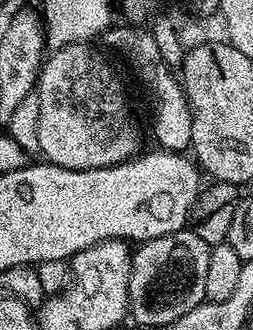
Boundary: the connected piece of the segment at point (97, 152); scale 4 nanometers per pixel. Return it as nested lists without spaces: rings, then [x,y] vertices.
[[[74,42],[54,51],[44,61],[39,72],[37,97],[39,100],[39,119],[37,120],[38,153],[44,154],[46,161],[53,166],[70,170],[92,170],[109,168],[140,153],[143,138],[139,135],[139,126],[131,115],[131,106],[127,103],[127,94],[123,91],[123,82],[115,75],[113,67],[99,50],[94,50],[91,42]]]

